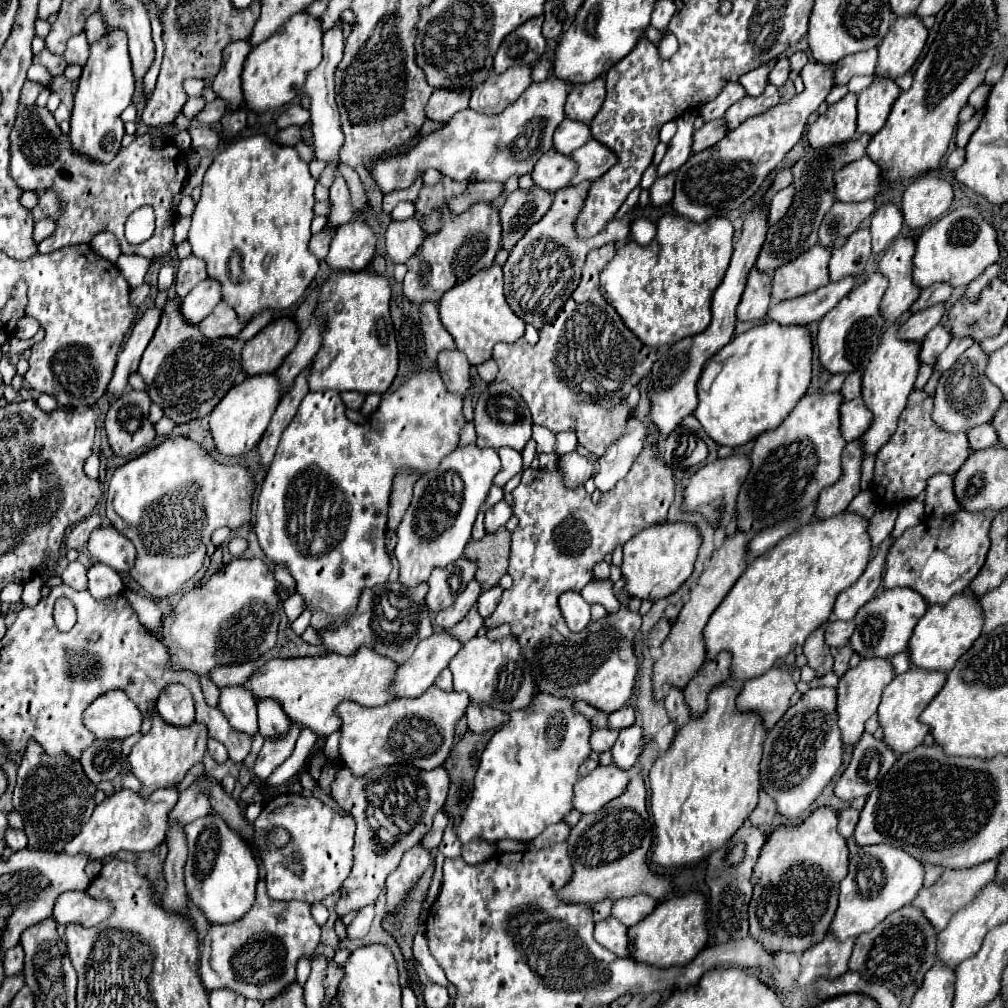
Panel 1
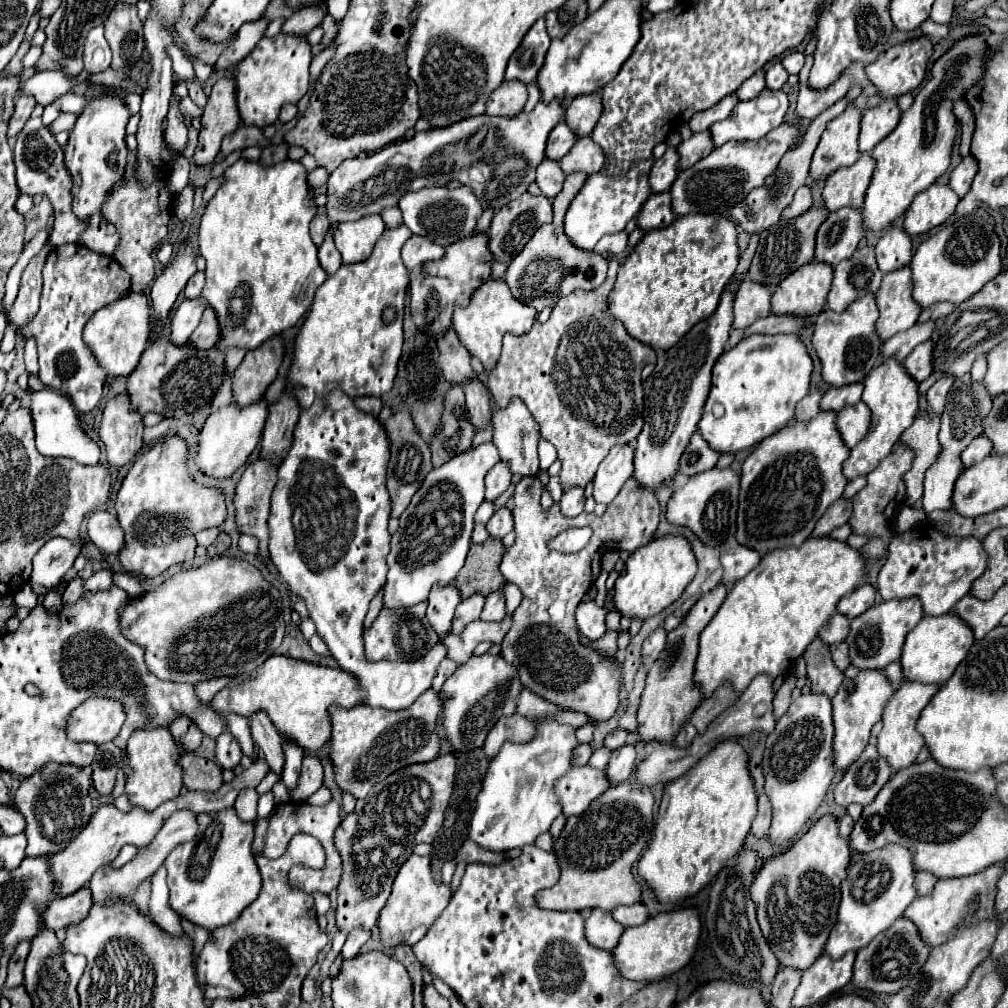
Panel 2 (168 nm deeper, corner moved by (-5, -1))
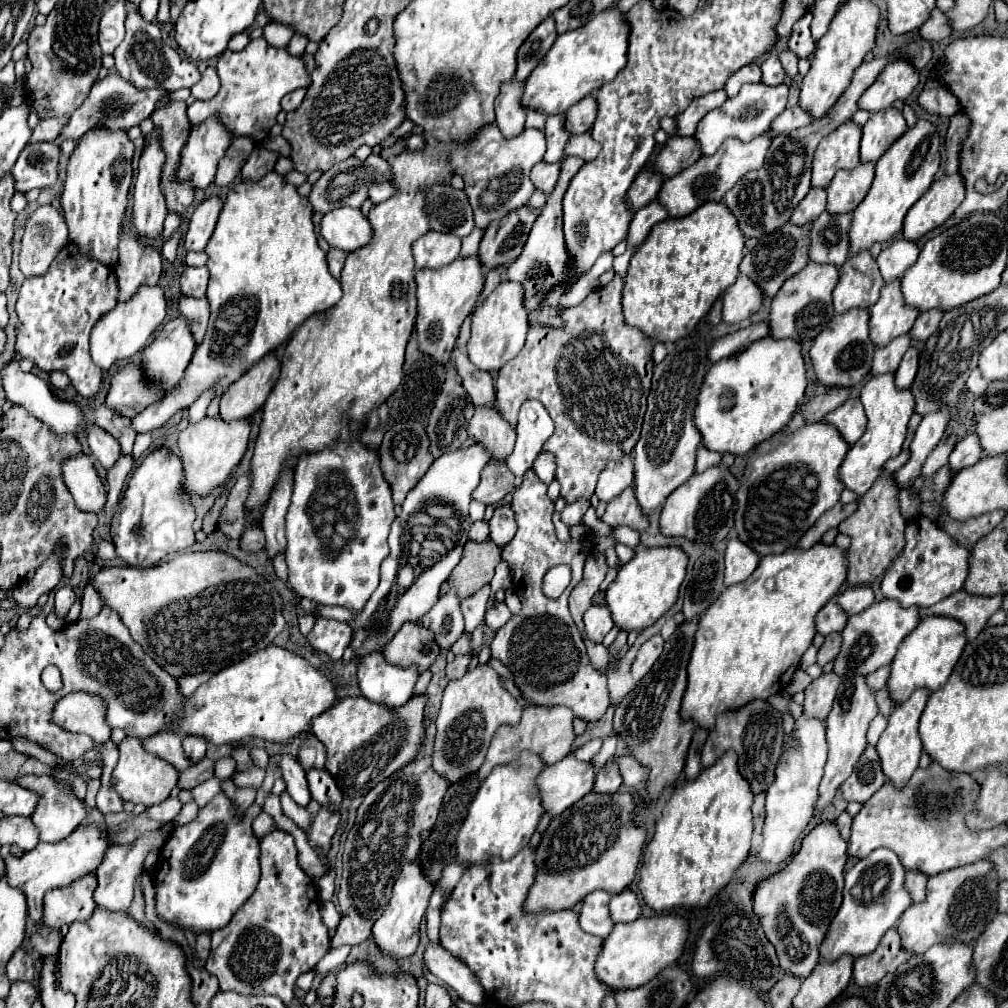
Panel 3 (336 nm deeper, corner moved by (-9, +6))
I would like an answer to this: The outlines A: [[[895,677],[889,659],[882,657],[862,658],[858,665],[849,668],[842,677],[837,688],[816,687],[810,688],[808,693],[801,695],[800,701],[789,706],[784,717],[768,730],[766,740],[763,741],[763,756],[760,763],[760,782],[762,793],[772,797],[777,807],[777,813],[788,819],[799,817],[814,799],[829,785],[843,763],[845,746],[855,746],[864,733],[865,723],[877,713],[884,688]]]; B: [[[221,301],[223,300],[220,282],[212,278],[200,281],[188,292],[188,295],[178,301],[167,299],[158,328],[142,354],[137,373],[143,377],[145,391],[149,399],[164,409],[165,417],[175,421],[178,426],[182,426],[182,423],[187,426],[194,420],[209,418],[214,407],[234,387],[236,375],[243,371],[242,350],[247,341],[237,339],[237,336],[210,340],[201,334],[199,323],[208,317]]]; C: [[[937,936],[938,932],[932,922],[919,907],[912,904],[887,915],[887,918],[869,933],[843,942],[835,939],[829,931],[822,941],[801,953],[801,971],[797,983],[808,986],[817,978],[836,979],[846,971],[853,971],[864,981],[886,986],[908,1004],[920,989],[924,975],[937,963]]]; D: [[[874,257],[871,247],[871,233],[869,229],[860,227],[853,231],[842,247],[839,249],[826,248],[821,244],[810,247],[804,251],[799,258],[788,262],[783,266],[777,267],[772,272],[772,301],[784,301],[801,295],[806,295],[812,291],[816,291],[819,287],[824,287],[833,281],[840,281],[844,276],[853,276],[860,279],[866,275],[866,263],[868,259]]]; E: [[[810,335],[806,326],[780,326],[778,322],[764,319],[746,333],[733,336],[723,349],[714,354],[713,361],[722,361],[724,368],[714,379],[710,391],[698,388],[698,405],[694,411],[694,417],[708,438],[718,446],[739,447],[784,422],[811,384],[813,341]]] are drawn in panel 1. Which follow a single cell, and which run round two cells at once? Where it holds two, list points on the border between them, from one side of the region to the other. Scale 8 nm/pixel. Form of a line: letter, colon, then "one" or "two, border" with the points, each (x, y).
A: two, border (837, 688), (837, 724), (841, 741), (845, 745)
B: two, border (182, 299), (180, 314), (186, 321), (198, 324)
C: two, border (855, 938), (848, 960), (849, 970)
D: two, border (831, 248), (828, 262), (828, 276), (831, 281)
E: one

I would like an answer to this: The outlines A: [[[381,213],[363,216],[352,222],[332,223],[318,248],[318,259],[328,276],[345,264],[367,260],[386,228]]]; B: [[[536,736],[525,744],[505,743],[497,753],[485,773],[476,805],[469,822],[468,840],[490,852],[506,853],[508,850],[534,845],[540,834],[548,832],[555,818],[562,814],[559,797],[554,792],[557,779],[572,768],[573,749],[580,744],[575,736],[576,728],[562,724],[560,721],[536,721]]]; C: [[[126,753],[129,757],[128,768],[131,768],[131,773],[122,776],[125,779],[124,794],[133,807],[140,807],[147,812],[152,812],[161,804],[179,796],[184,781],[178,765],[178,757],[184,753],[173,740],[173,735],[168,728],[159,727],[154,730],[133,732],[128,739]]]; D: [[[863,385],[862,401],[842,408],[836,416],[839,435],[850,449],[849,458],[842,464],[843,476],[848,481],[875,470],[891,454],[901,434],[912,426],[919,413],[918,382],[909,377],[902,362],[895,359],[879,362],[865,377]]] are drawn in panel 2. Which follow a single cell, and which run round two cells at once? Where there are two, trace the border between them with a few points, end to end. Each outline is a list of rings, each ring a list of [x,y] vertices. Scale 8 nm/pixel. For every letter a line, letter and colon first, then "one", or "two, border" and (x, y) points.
A: two, border (337, 223), (332, 229), (332, 239), (334, 246), (341, 256), (342, 264)
B: one
C: one
D: two, border (861, 401), (870, 412), (870, 420), (864, 436), (850, 449)

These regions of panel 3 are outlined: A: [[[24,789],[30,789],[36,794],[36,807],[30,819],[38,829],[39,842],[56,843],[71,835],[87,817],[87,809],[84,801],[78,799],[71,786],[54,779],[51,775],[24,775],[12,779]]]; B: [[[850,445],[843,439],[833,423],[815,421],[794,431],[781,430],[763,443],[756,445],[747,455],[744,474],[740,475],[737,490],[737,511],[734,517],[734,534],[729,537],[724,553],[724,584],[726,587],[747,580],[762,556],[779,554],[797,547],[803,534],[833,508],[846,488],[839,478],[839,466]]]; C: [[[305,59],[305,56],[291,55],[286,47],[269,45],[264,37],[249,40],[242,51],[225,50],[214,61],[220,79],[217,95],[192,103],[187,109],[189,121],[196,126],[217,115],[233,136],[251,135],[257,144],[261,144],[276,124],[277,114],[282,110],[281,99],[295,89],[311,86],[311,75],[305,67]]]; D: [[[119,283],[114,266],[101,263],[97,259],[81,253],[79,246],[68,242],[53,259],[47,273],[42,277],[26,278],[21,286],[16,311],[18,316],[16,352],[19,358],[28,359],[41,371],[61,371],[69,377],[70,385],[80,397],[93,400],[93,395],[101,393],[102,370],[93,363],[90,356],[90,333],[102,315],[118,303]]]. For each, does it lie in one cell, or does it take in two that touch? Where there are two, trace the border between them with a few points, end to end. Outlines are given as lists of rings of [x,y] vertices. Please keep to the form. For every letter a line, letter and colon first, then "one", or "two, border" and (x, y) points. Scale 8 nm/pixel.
A: one
B: two, border (733, 534), (746, 543), (760, 557)
C: one
D: one

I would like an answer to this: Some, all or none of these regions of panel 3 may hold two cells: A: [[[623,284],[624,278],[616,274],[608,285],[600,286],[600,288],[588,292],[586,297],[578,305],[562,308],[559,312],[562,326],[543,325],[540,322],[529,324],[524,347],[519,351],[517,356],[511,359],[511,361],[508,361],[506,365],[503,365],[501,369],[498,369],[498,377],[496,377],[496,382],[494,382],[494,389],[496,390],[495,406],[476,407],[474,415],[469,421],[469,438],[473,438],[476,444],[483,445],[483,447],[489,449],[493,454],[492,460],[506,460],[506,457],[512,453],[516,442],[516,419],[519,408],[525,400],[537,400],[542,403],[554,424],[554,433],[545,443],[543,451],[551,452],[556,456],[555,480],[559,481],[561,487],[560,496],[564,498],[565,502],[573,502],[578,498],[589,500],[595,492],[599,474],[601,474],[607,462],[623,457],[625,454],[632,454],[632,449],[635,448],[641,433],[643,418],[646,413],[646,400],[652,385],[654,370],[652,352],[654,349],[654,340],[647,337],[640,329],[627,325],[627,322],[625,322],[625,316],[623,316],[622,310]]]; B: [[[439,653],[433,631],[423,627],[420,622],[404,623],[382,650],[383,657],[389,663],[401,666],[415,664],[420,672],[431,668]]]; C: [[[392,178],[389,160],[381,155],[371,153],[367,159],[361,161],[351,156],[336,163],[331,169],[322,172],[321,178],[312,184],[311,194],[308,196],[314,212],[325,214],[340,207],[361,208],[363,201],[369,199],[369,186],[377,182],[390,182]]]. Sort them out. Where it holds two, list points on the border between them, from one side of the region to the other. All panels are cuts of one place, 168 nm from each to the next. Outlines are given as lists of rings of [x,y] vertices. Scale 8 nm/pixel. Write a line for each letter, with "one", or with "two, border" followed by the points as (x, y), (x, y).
A: two, border (496, 403), (499, 411), (515, 426)
B: one
C: one

